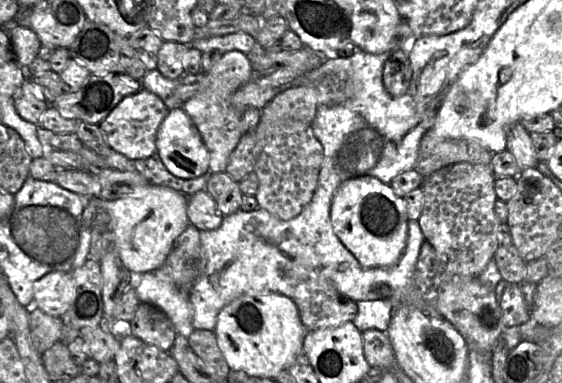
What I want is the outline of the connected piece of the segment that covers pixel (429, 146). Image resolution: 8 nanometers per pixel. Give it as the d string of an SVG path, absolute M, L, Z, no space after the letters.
M432 130L421 139L414 170L424 178L442 167L469 162L491 167L493 153L473 139L446 139Z

